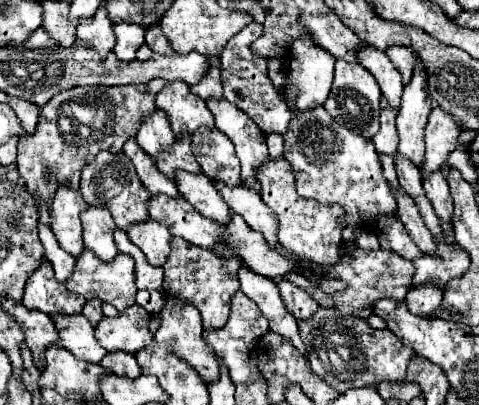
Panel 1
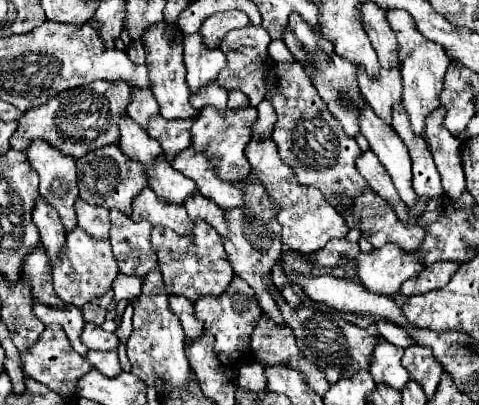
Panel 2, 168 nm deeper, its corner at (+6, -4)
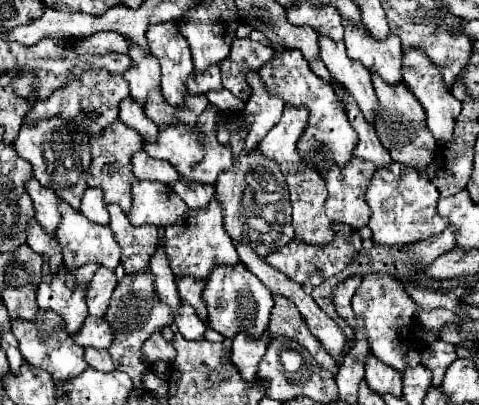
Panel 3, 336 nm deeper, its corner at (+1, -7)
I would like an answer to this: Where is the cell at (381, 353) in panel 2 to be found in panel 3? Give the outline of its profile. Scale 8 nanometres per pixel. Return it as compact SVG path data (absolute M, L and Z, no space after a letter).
M366 275L352 299L352 309L356 317L362 315L364 319L364 329L368 335L368 345L370 345L372 355L400 373L406 371L408 337L404 329L410 329L410 323L414 319L414 307L416 305L412 297L404 291L402 283L398 283L396 279L388 275Z

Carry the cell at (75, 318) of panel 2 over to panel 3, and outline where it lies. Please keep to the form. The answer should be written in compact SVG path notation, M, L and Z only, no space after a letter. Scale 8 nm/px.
M44 263L42 283L38 285L38 291L36 291L38 305L44 311L46 309L56 311L66 321L66 329L70 331L70 335L76 335L88 317L86 285L94 277L96 269L98 269L96 263L88 263L86 267L80 267L76 271L76 275L78 275L78 283L82 283L82 287L76 287L74 291L70 291L66 287L66 271L62 269L58 275L50 275L50 269Z

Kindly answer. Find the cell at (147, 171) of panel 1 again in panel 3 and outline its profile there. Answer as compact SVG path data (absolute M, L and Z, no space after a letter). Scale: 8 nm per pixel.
M124 99L122 107L120 107L120 121L134 129L144 143L154 143L158 139L158 127L154 127L154 123L150 123L150 119L146 119L142 107L138 107L138 103L134 103L134 99Z

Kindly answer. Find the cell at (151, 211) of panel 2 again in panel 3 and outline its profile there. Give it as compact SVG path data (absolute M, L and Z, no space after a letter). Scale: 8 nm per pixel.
M134 181L132 187L132 211L128 213L134 227L174 225L180 217L188 213L188 205L178 199L178 195L164 183L154 181Z

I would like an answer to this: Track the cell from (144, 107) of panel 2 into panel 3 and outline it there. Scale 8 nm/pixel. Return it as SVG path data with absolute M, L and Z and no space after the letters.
M130 43L128 55L134 59L134 67L126 71L124 79L130 83L132 99L144 107L148 101L148 95L160 89L160 67L152 55L138 51L138 47L134 47L132 43Z

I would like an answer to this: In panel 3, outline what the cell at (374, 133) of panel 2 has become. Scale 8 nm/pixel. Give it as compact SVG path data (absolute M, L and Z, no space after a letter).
M320 35L320 55L324 65L328 67L330 75L350 93L350 97L358 103L364 119L374 125L378 117L378 99L372 87L370 73L366 73L366 67L362 63L354 63L348 59L344 43L334 43L332 39L326 39Z

